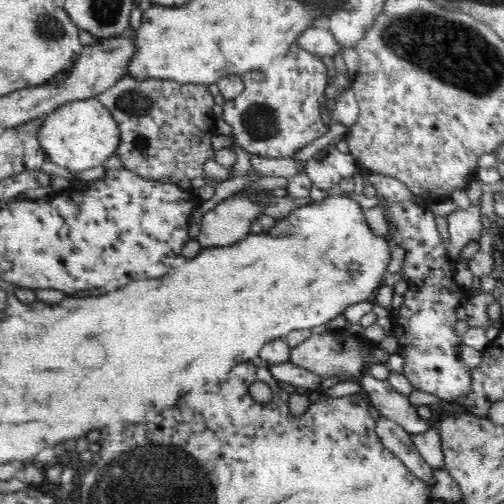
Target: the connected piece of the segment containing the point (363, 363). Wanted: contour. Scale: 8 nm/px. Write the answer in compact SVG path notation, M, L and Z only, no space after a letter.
M348 329L326 331L322 334L313 334L294 348L291 348L290 362L312 371L320 377L328 378L341 374L351 375L356 378L370 366L370 363L383 362L387 366L390 355L379 346L379 342L369 341L367 338L351 334Z

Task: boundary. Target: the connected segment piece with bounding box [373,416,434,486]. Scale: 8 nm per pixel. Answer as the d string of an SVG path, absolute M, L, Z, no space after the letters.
M380 416L373 423L382 444L390 452L393 452L416 478L423 480L427 486L432 486L434 484L434 473L432 473L434 469L418 453L416 445L410 439L411 434L384 416Z

